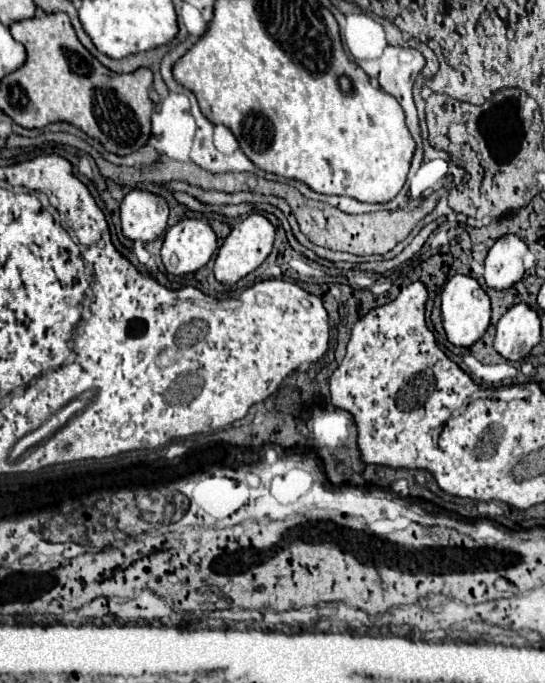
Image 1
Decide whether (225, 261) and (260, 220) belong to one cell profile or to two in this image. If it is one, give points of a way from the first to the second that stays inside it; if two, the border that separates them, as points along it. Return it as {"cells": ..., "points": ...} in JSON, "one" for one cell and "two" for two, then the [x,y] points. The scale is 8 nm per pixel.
{"cells":"one","points":[[246,244]]}

